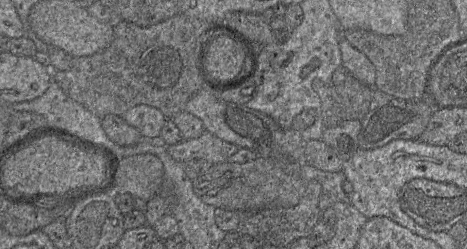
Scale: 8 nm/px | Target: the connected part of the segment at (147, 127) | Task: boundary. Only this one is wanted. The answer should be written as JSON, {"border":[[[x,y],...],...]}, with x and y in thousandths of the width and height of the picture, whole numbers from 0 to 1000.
{"border":[[[313,418],[291,422],[272,442],[261,466],[278,502],[298,522],[306,554],[340,554],[355,482],[349,454]]]}

